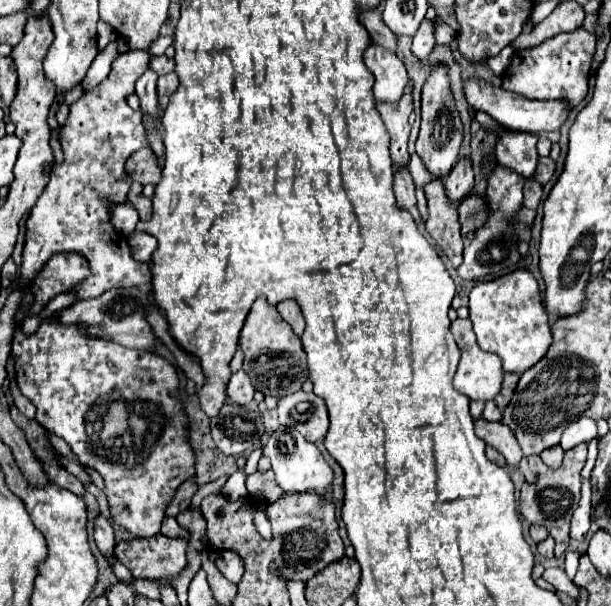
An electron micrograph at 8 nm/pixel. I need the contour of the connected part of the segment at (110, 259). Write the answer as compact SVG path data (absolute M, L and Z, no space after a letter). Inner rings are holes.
M128 50L120 54L106 80L70 106L70 116L60 128L64 164L54 164L50 182L26 220L26 244L20 268L26 282L36 276L48 256L56 252L78 252L88 258L92 268L90 278L74 286L78 298L96 298L112 288L138 288L144 284L150 288L150 266L132 260L128 240L110 224L106 206L108 202L126 202L132 178L126 174L124 162L132 152L148 146L140 124L140 112L134 112L126 102L126 96L134 94L136 80L148 70L148 60L148 52Z

